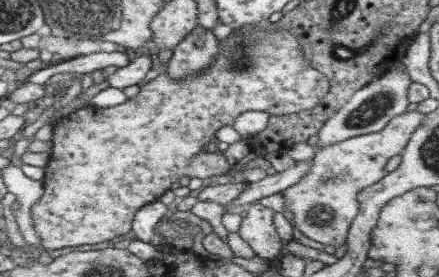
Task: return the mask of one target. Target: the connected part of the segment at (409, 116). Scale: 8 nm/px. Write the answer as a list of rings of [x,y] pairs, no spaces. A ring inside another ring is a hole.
[[[416,110],[403,112],[389,119],[379,131],[317,148],[309,171],[295,185],[279,191],[283,195],[284,210],[293,213],[295,229],[329,250],[346,244],[347,231],[358,210],[357,192],[386,174],[383,166],[390,157],[400,155],[423,116]]]

